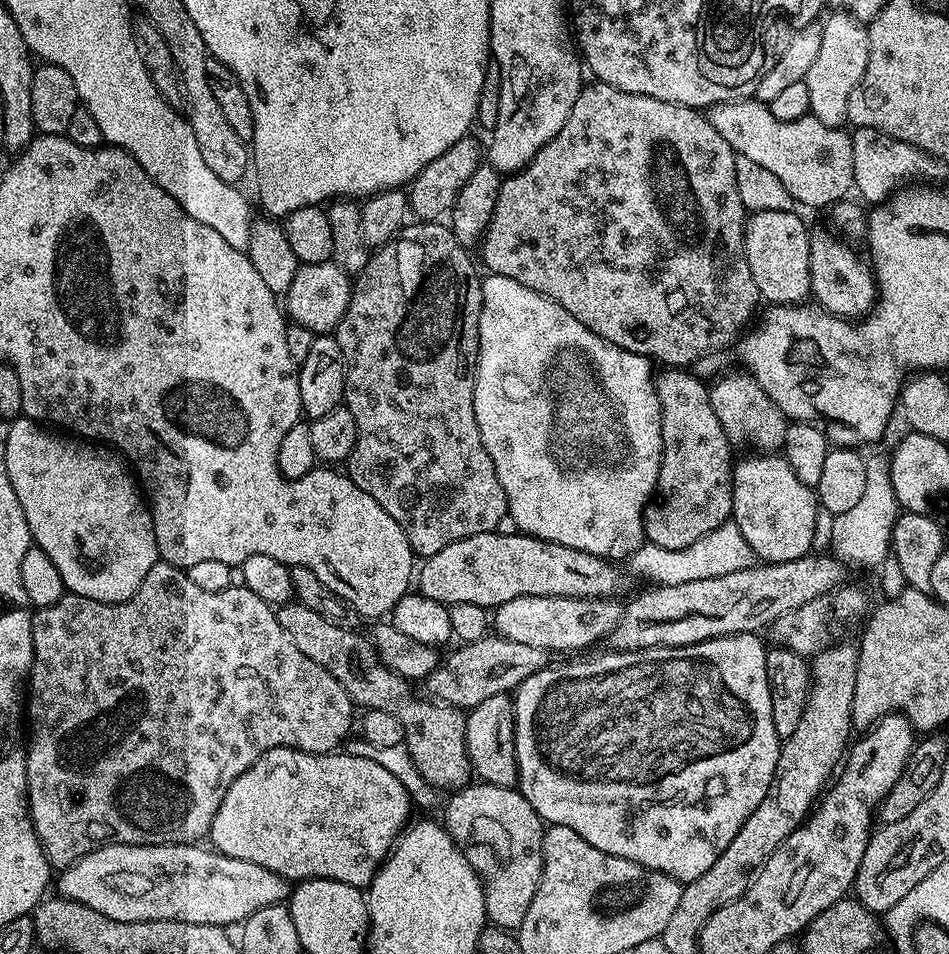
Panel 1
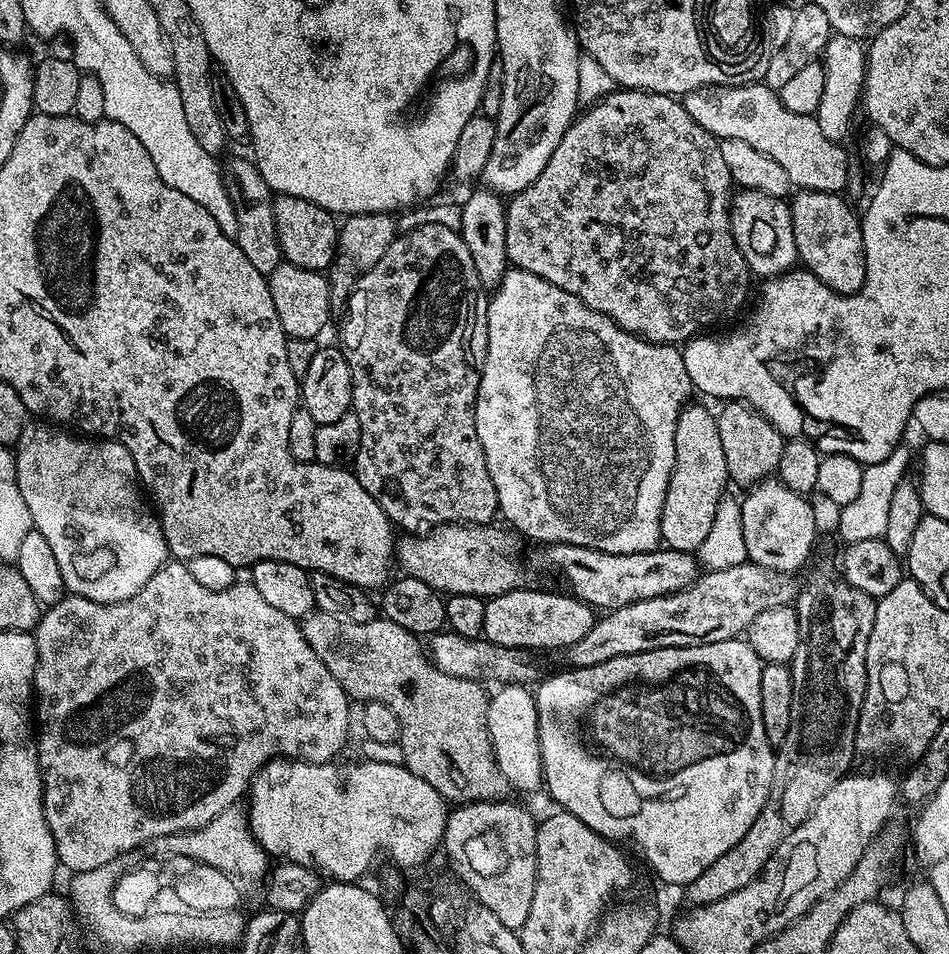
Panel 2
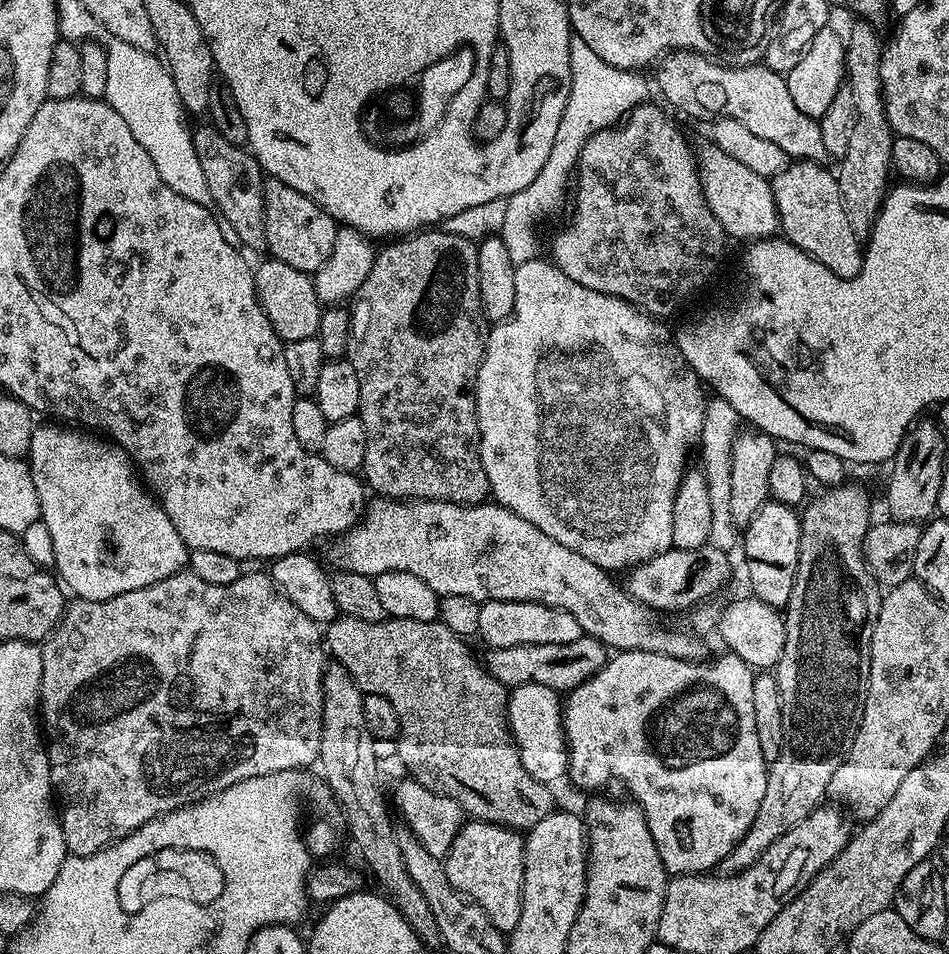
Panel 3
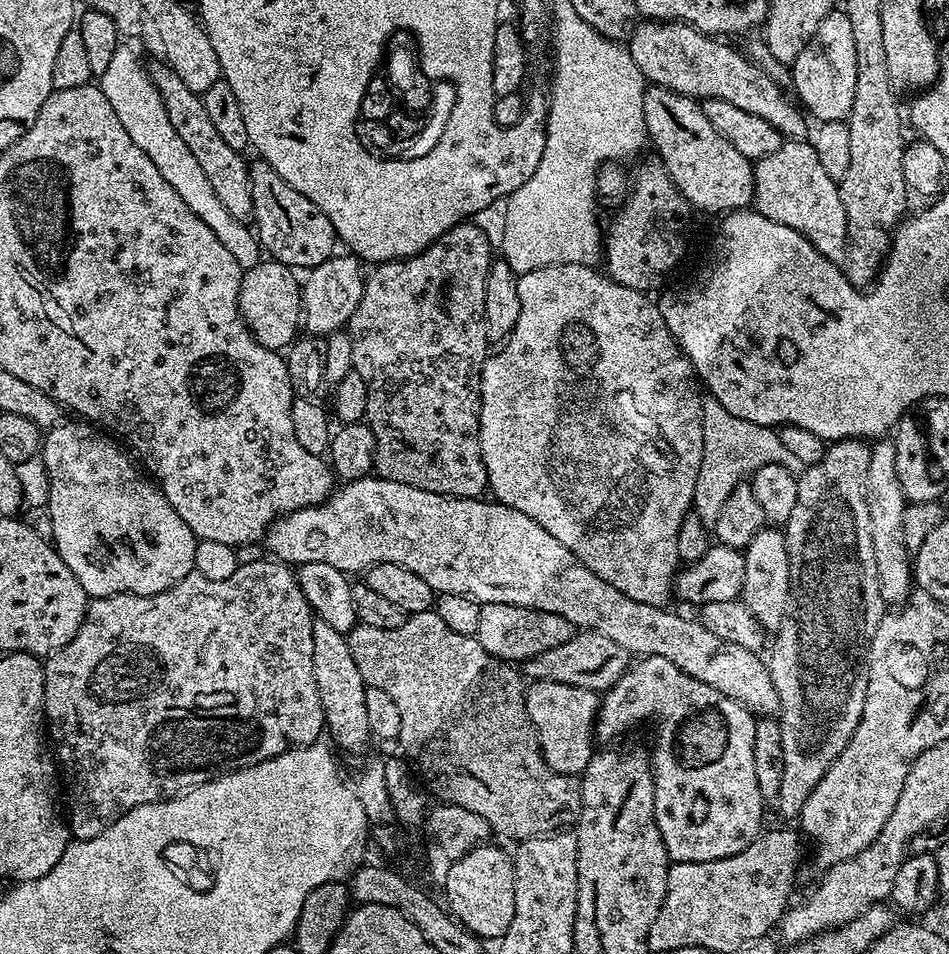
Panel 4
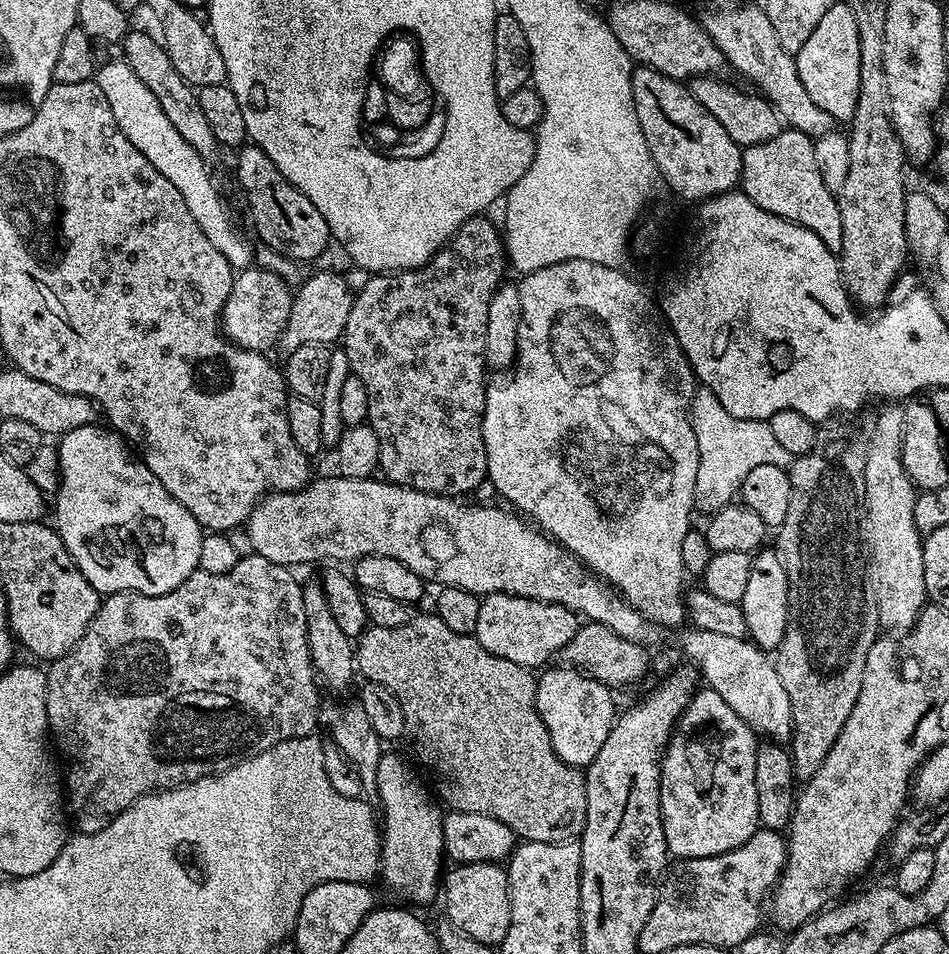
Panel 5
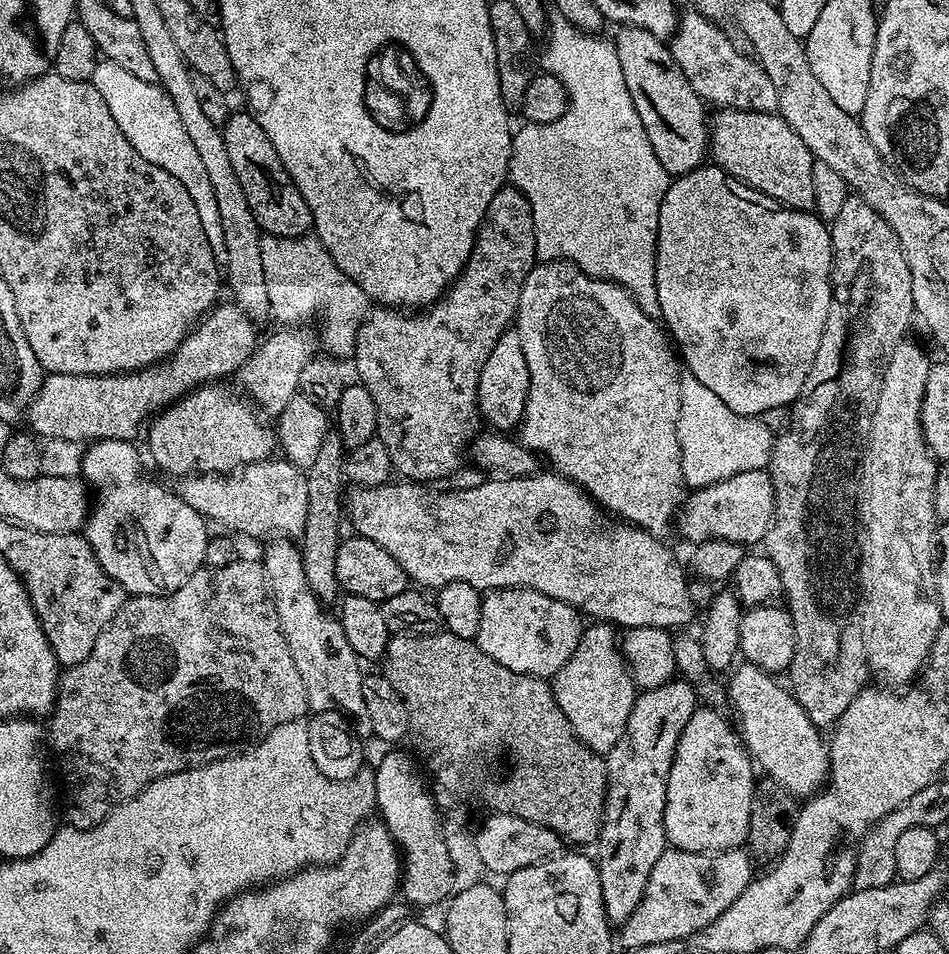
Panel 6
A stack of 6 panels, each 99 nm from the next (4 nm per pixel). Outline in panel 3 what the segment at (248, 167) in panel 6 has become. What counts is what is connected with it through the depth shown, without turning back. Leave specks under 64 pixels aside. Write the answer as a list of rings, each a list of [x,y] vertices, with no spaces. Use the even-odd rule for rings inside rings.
[[[265,179],[264,221],[267,251],[272,251],[269,253],[275,259],[286,262],[286,266],[294,266],[294,270],[315,274],[334,250],[337,221],[323,212],[313,200],[306,198],[306,194],[298,194],[294,186],[286,186],[286,182]]]

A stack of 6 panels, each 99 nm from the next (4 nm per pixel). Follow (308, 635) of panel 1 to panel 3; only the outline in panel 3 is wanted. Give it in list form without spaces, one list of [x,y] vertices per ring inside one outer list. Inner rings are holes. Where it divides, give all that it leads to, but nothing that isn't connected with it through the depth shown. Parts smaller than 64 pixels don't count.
[[[340,614],[326,628],[326,648],[331,659],[335,663],[346,666],[350,678],[354,678],[354,682],[359,686],[361,692],[384,696],[390,702],[390,706],[394,706],[394,710],[398,710],[398,722],[400,723],[399,756],[404,763],[407,775],[411,779],[446,798],[454,798],[454,802],[458,802],[458,806],[462,806],[462,810],[469,817],[485,820],[488,824],[500,824],[503,828],[513,830],[533,828],[538,822],[542,822],[542,818],[546,818],[554,810],[554,804],[552,804],[553,789],[547,784],[530,778],[530,774],[526,774],[526,770],[522,766],[522,758],[516,749],[516,741],[512,739],[512,732],[508,729],[509,689],[502,682],[498,682],[498,678],[491,676],[488,669],[484,667],[481,657],[475,656],[468,649],[468,644],[469,641],[465,637],[454,634],[454,630],[450,630],[445,624],[441,624],[439,619],[430,622],[418,622],[410,618],[402,618],[401,620],[385,618],[378,622],[362,622],[353,616]]]

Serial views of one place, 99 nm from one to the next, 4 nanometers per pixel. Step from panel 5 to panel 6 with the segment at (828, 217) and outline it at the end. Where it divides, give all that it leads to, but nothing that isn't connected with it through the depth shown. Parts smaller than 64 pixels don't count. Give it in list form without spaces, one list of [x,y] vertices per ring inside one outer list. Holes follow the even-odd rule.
[[[724,110],[719,115],[712,128],[715,163],[733,181],[741,180],[761,192],[756,193],[761,197],[769,196],[764,198],[794,212],[812,212],[816,206],[812,181],[814,157],[790,125],[779,114],[770,112]]]

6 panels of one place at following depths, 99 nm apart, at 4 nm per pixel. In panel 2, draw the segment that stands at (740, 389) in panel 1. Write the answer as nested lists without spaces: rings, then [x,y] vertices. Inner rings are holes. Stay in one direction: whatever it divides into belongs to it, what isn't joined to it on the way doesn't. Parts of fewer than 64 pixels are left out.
[[[733,400],[721,408],[724,409],[717,411],[715,417],[718,438],[722,438],[729,481],[746,490],[775,473],[778,458],[782,458],[782,446],[786,438],[757,408],[751,408],[743,400]]]

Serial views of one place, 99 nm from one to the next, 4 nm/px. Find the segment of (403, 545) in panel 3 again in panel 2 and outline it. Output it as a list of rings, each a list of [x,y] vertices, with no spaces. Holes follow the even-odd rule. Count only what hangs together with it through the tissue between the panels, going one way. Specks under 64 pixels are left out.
[[[437,524],[423,534],[404,534],[395,541],[394,560],[401,573],[426,582],[426,586],[435,588],[441,594],[474,594],[491,598],[521,587],[525,583],[524,568],[516,561],[515,531],[507,527],[496,528],[491,524]]]

